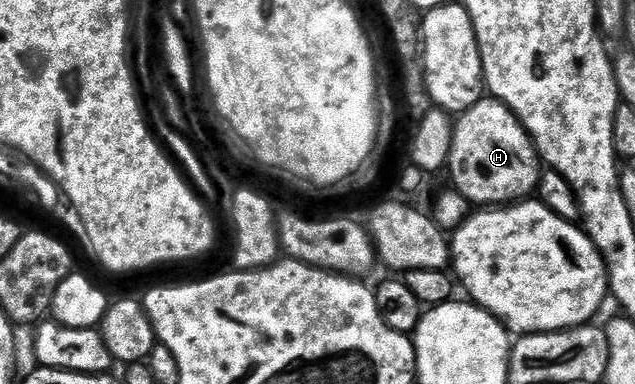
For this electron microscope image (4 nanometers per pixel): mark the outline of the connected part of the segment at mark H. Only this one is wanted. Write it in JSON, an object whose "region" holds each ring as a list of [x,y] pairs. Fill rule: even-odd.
{"region":[[[494,99],[478,101],[472,109],[458,118],[455,142],[451,145],[449,174],[455,180],[454,192],[459,193],[475,207],[506,207],[530,198],[538,190],[541,178],[541,158],[535,142],[531,140],[519,118],[508,105]]]}

